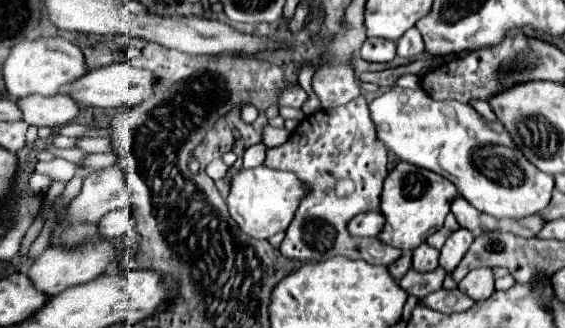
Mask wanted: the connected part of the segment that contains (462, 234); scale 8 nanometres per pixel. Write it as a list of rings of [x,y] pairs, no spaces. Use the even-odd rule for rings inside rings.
[[[460,228],[456,230],[444,244],[444,248],[440,250],[440,266],[446,270],[446,272],[452,272],[460,260],[464,258],[466,250],[470,248],[470,244],[474,242],[474,236],[466,230],[466,228]]]

